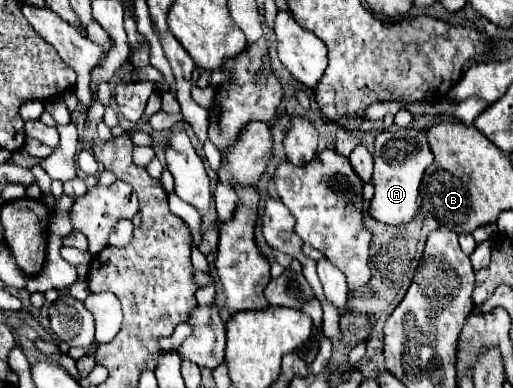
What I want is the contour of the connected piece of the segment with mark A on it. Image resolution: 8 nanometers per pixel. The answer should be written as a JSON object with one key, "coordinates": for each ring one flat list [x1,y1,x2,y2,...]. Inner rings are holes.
{"coordinates":[[402,127,392,131,382,131,376,135,374,143,374,175,372,183,376,193,370,201,370,215,386,225,400,225,414,219,418,213,418,189,426,167,432,165,434,155,430,153,428,137,424,129]]}

